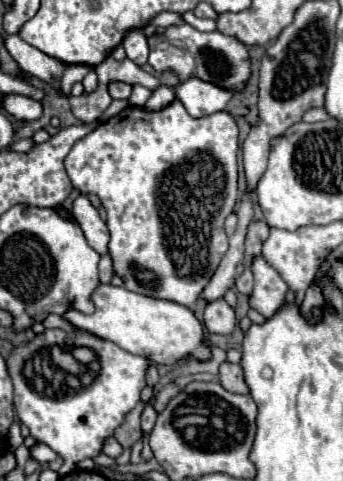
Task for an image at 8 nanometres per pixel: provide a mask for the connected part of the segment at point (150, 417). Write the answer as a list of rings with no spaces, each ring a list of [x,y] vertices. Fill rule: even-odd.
[[[154,398],[146,404],[146,408],[144,408],[144,412],[142,412],[142,432],[144,432],[144,436],[148,436],[150,432],[152,432],[152,428],[154,428],[154,422],[156,422],[156,410],[154,410]]]

